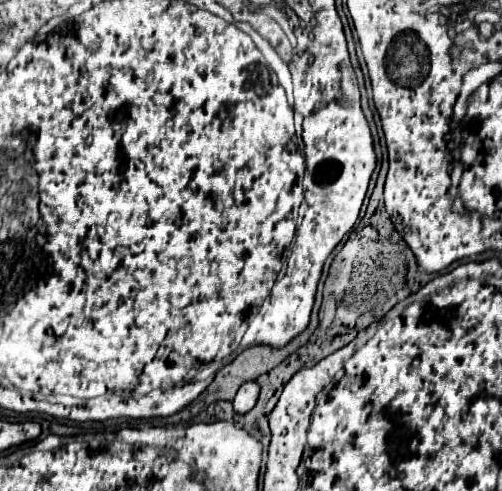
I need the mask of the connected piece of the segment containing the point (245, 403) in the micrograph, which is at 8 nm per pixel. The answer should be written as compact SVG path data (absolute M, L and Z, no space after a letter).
M246 381L238 393L236 393L236 399L234 399L234 411L236 413L248 413L256 401L258 401L258 393L260 393L260 387L256 381Z

